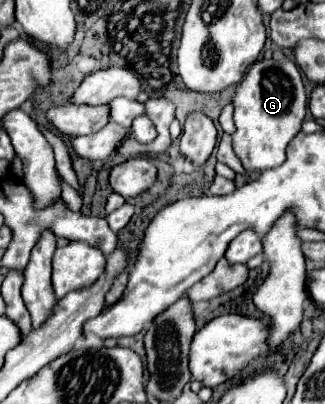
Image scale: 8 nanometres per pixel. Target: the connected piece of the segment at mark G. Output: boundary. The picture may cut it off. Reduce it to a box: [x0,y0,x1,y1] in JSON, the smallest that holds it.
[232,60,306,172]

